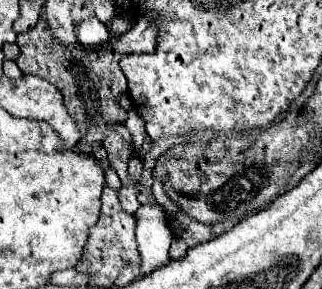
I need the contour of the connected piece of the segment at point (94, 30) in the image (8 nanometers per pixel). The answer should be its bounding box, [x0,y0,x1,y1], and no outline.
[76,17,110,45]

